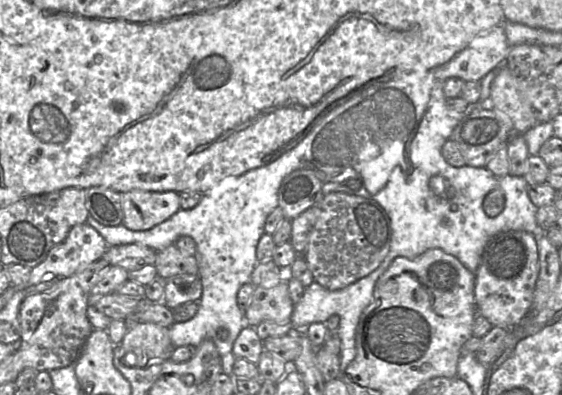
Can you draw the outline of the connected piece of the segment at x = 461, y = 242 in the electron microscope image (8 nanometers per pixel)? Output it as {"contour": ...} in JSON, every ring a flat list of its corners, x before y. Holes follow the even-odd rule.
{"contour":[[503,24,477,35,462,51,448,62,433,67,427,72,409,71,398,74,392,79,373,85,362,85,345,97,335,101,328,108,327,115,291,149,280,154,263,166,245,173,229,176,202,193,201,201,192,209,180,209,166,221,149,230,132,231,123,224,104,226,97,222,89,213,86,223,96,229,109,246,126,244,141,244,156,252,175,244,181,236,190,236,196,243,196,260,198,275,202,282,202,296,196,315,184,322,174,323,169,327,170,339,174,347,193,345,197,347,202,341,210,339,214,342,221,357,222,371,232,375,236,356,233,344,239,333,250,327,244,317,238,302,239,289,251,281,252,272,256,266,256,250,269,214,279,206,279,187,283,179,295,170,310,170,324,184,328,182,343,183,350,178,361,178,363,186,354,190,354,194,368,199,374,199,387,212,392,227,392,237,389,252,383,262,369,275,348,285,341,290,331,291,317,282,306,287,301,300,294,306,291,316,293,327,304,330,315,322,324,323,330,316,340,317,340,376,356,356,356,330,361,314,373,299,376,282,397,257,416,258,425,251,439,248,457,257,473,274,476,274,483,252,489,241,498,233,507,230,522,230,536,236,544,234,536,221,537,207,528,193,528,183,523,176,495,176,486,167,461,166,455,167,447,163,442,155,442,146,450,138,458,122,472,111,485,108,492,109,490,101,469,104,464,112,455,112,448,108,444,94,444,83,451,77,459,77,464,81,480,81,489,71,501,66,509,53,508,43],[497,188,503,191,505,207,495,216,489,217,483,208,486,195],[225,328,229,332,226,340,218,337,218,329]]}

